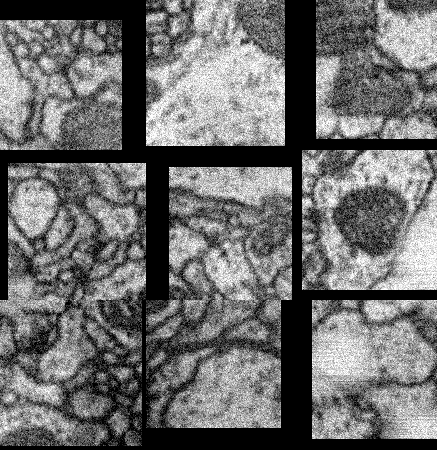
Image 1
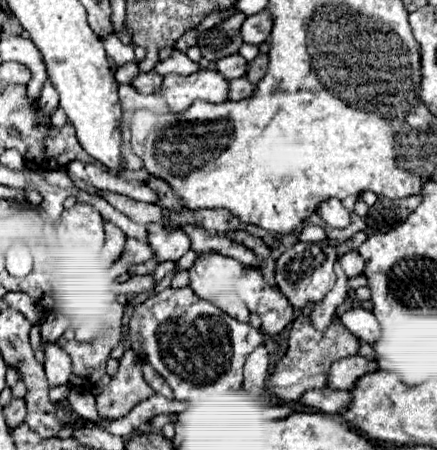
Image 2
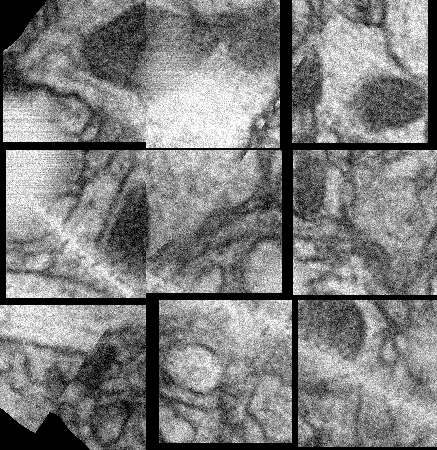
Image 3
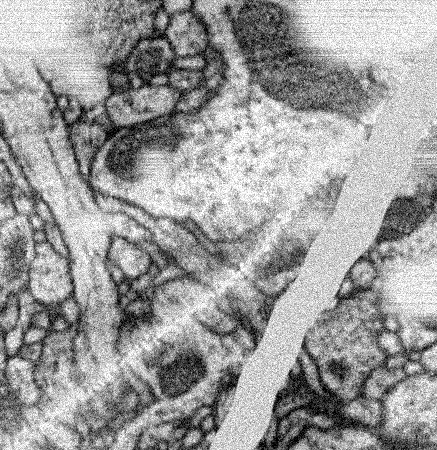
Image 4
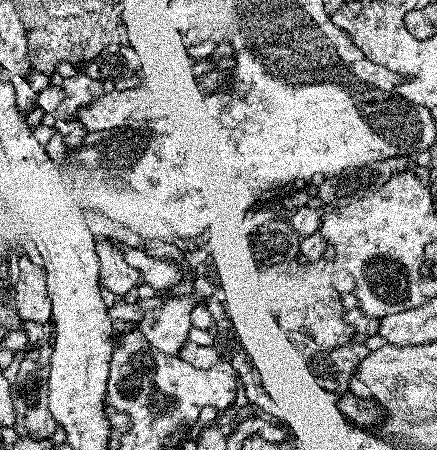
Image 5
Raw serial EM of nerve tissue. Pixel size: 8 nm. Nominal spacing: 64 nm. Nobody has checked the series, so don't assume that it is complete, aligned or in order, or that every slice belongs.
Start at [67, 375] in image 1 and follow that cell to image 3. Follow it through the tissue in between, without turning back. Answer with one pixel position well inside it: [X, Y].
[340, 409]

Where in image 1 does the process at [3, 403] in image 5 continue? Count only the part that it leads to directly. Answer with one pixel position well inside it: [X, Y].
[3, 343]

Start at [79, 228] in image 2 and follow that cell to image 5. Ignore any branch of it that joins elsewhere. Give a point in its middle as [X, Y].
[33, 303]

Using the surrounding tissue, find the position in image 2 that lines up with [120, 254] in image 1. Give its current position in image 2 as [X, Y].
[167, 280]

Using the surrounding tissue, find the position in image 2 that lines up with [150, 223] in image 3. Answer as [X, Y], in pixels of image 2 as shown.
[218, 161]

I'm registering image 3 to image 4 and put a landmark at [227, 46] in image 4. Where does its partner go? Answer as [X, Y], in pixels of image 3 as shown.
[101, 89]

